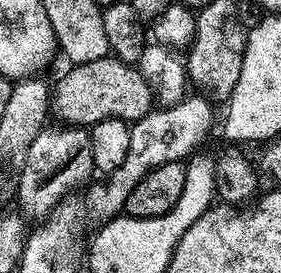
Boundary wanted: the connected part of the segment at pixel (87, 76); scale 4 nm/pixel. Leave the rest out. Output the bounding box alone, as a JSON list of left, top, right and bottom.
[52,57,155,129]

